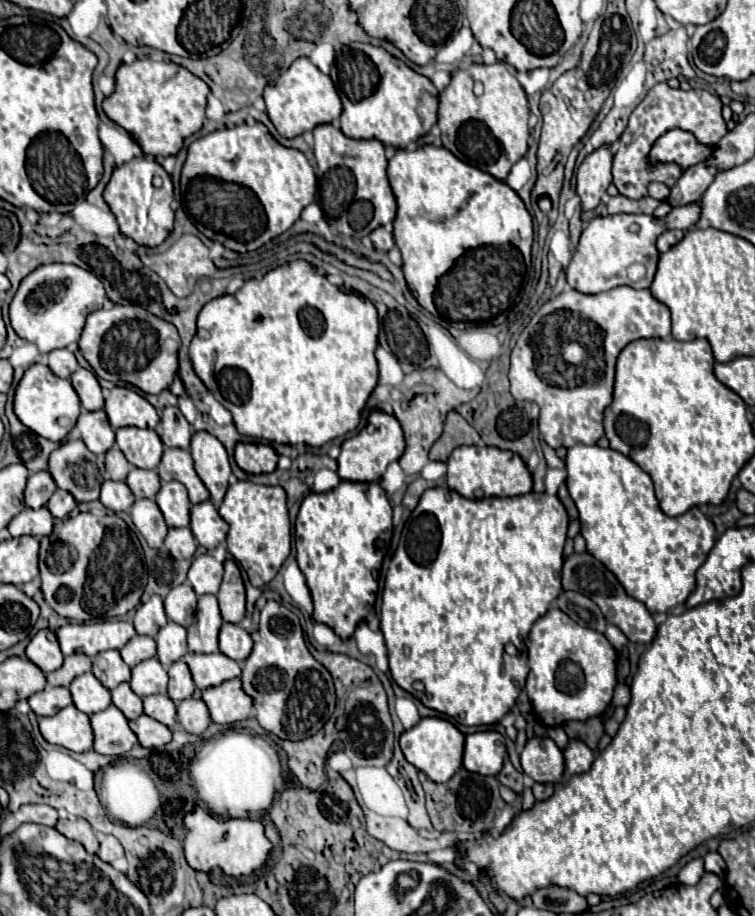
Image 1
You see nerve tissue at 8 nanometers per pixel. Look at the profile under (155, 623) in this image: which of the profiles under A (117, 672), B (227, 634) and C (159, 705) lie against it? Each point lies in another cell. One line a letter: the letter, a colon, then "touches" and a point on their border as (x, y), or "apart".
A: apart
B: apart
C: apart

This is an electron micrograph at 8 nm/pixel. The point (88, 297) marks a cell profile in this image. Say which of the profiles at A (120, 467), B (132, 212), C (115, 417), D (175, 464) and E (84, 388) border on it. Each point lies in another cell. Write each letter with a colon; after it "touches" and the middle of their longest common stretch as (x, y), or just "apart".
A: apart
B: apart
C: apart
D: apart
E: apart

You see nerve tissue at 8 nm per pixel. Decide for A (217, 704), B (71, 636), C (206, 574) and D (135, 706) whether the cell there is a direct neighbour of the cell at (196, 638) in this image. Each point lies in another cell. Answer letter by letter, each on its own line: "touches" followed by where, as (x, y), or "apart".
A: apart
B: apart
C: touches (207, 593)
D: apart

